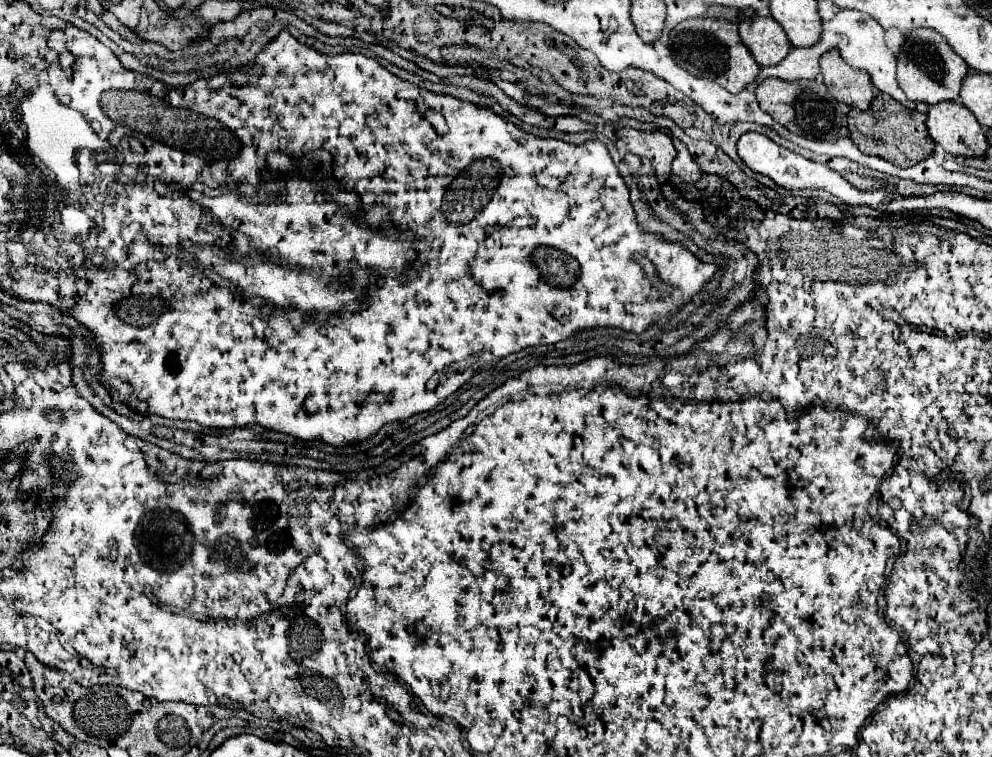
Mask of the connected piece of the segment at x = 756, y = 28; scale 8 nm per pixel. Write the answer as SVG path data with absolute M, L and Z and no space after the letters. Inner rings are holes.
M771 15L741 21L739 35L759 65L777 65L791 49L785 31Z

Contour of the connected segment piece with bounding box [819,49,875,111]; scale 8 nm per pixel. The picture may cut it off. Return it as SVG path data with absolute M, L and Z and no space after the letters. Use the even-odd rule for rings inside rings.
M831 49L829 53L821 55L819 65L821 65L825 85L833 99L853 105L861 111L869 109L871 99L875 97L875 87L873 87L867 71L849 67L839 57L837 49Z

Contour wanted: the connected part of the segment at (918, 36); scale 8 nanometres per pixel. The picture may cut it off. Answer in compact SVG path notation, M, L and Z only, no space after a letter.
M927 27L909 31L897 55L897 81L909 101L923 101L929 105L935 105L939 101L953 101L955 97L959 97L961 81L967 71L967 63L951 49L945 37Z

